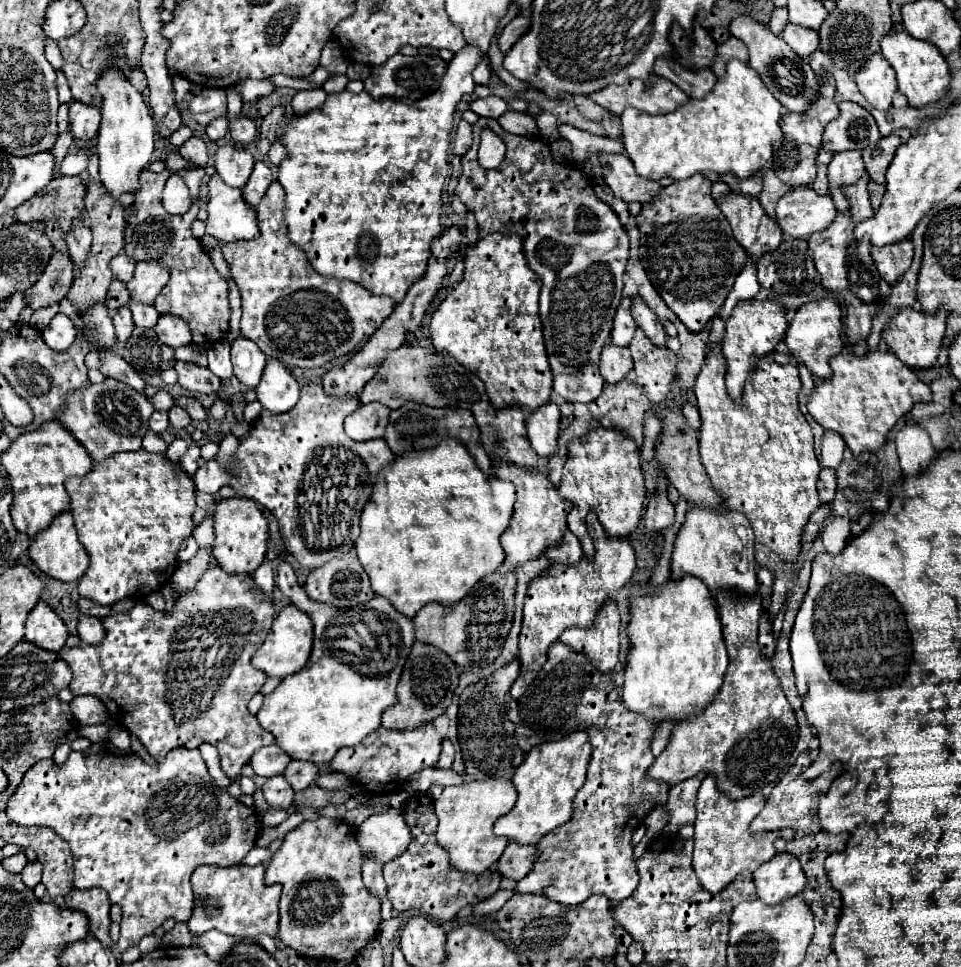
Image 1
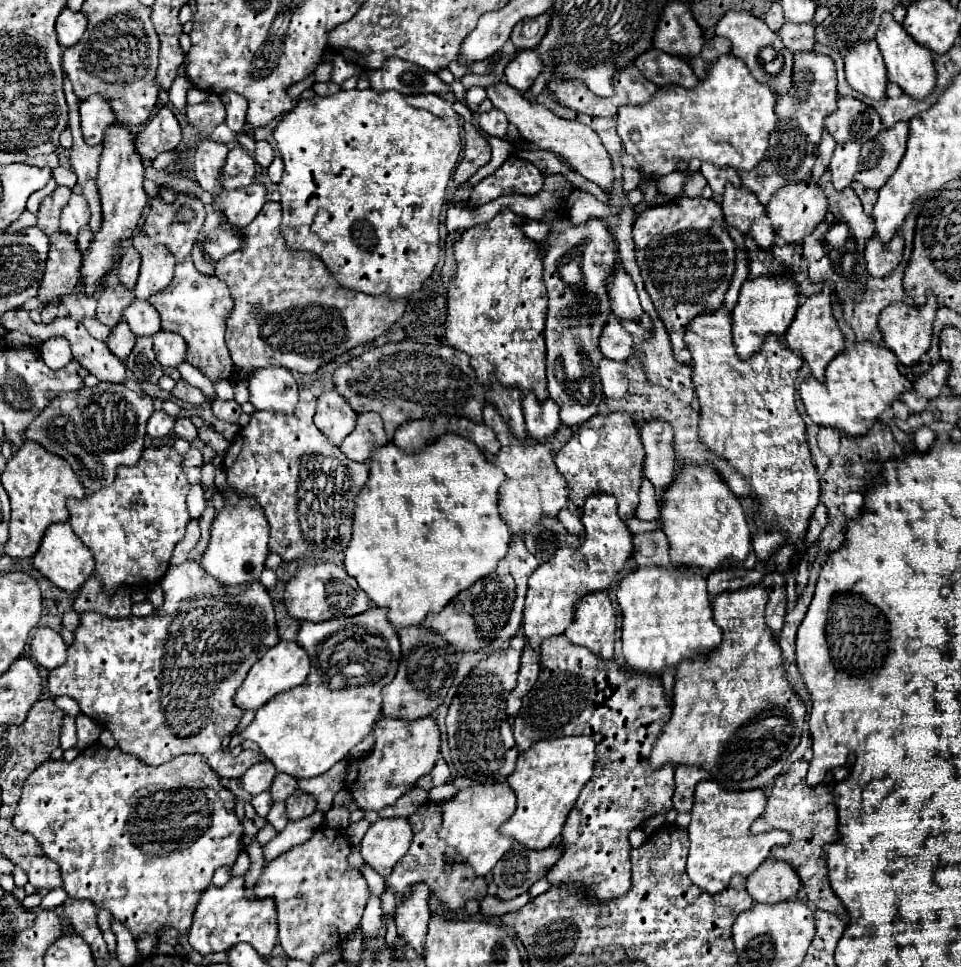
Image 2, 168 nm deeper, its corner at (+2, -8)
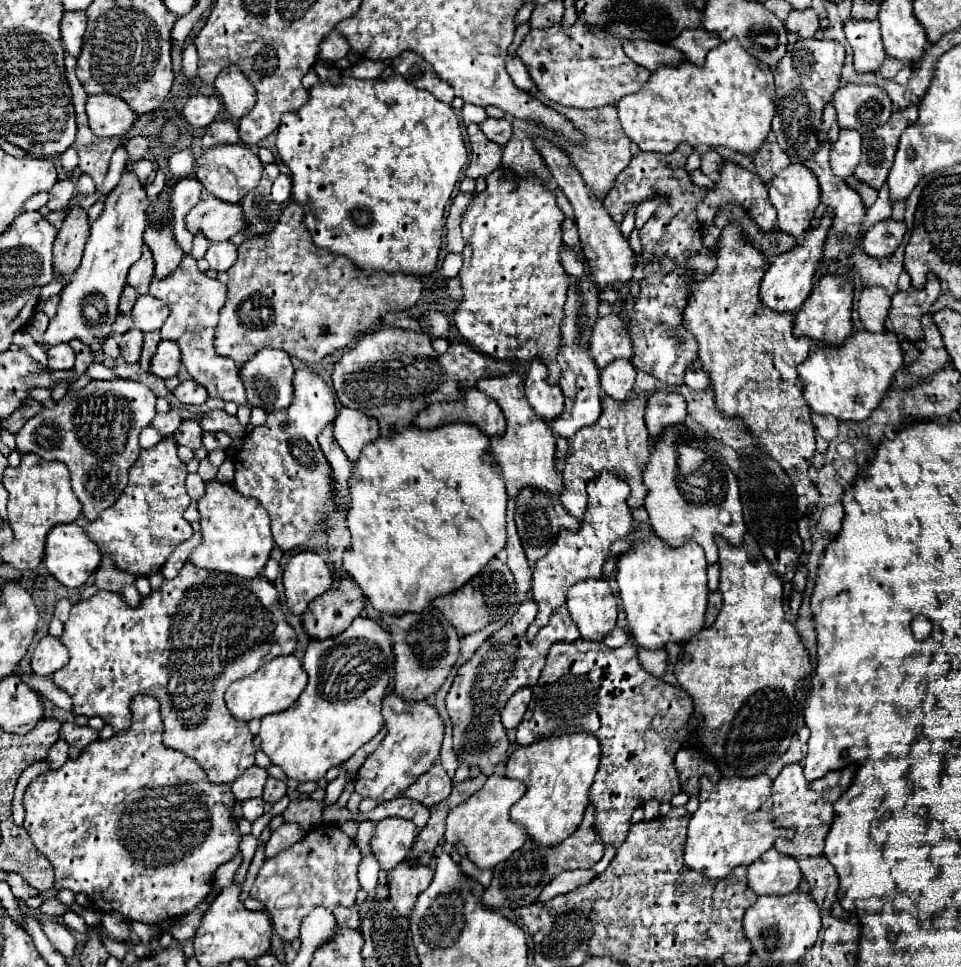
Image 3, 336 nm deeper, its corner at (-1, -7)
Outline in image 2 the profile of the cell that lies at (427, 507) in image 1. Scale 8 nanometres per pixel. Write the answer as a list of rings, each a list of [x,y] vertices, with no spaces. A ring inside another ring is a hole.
[[[446,432],[424,450],[406,452],[384,444],[368,458],[370,476],[356,496],[352,540],[344,550],[344,570],[356,578],[374,606],[388,610],[388,620],[398,630],[420,624],[428,612],[442,610],[456,594],[490,574],[506,556],[512,532],[498,510],[498,488],[506,480],[502,470],[486,460],[474,442]]]

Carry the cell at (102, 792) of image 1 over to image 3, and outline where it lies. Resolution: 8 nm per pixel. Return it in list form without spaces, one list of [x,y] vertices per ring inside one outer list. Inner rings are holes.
[[[139,695],[139,697],[133,699],[131,709],[133,709],[133,723],[127,731],[117,733],[107,741],[101,741],[101,739],[93,741],[91,745],[87,745],[81,751],[81,755],[77,759],[69,759],[69,761],[63,763],[61,769],[45,771],[33,783],[29,783],[29,787],[25,791],[25,799],[23,799],[23,803],[25,803],[23,827],[27,829],[29,837],[33,839],[37,851],[41,851],[51,861],[51,865],[55,869],[55,889],[69,889],[75,895],[85,893],[91,899],[93,907],[101,913],[117,911],[119,915],[123,915],[129,921],[161,925],[163,921],[167,921],[171,917],[181,917],[181,915],[193,911],[195,905],[207,893],[211,893],[213,875],[215,875],[219,865],[231,861],[237,855],[239,843],[241,843],[241,833],[239,833],[237,821],[233,817],[235,797],[231,793],[231,785],[229,783],[227,785],[213,785],[205,777],[205,769],[201,769],[201,765],[197,765],[197,761],[193,761],[191,757],[185,757],[181,751],[167,749],[163,745],[163,721],[161,721],[161,715],[159,715],[157,699],[151,697],[151,695]]]

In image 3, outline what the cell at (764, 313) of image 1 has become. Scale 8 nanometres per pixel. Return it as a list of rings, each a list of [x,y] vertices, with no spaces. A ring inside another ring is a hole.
[[[827,211],[823,215],[823,221],[815,229],[807,231],[805,245],[799,245],[773,259],[773,263],[765,271],[765,275],[761,279],[761,287],[759,287],[759,299],[765,307],[769,307],[773,311],[787,311],[791,315],[797,313],[797,309],[803,305],[803,301],[809,297],[809,293],[813,289],[813,273],[817,267],[817,261],[823,257],[823,241],[825,241],[829,225],[831,225],[831,215]]]

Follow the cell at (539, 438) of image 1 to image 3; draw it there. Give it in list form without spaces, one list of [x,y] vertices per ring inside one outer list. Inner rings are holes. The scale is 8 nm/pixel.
[[[531,361],[525,379],[525,397],[531,409],[547,423],[553,423],[563,409],[563,393],[557,385],[549,385],[543,361]]]

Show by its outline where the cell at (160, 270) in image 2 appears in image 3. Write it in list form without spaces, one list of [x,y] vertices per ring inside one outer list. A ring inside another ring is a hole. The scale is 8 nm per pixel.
[[[163,189],[157,197],[151,199],[151,205],[147,209],[149,227],[145,229],[145,245],[149,245],[149,249],[153,253],[153,261],[155,261],[155,279],[171,275],[183,259],[183,249],[177,245],[177,241],[173,237],[173,231],[169,229],[171,221],[173,221],[173,213],[171,213],[171,207],[169,207],[169,191]]]

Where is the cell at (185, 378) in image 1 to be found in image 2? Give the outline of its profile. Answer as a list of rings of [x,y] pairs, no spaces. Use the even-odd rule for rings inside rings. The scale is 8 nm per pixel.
[[[178,384],[176,390],[174,390],[174,396],[182,398],[182,400],[186,400],[186,402],[192,402],[192,404],[202,404],[202,402],[206,402],[204,394],[202,394],[198,388],[194,388],[194,386],[184,386],[184,390],[180,392],[180,384]]]

